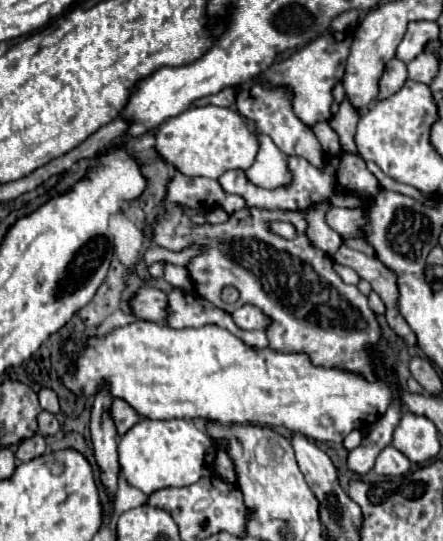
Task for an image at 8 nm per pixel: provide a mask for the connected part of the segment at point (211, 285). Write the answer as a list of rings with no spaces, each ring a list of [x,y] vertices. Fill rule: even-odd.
[[[173,207],[167,211],[163,217],[157,217],[157,223],[153,227],[153,241],[161,247],[167,247],[171,251],[181,251],[189,245],[199,245],[203,249],[203,255],[195,257],[187,267],[191,271],[191,279],[195,283],[195,291],[211,301],[215,307],[233,313],[245,303],[257,305],[265,311],[265,315],[271,317],[271,327],[267,329],[269,345],[277,351],[285,353],[301,353],[305,351],[315,365],[325,365],[325,367],[339,367],[347,371],[361,373],[365,379],[375,379],[373,369],[375,361],[371,359],[371,347],[379,343],[381,339],[381,329],[375,319],[375,313],[367,305],[367,297],[355,287],[347,285],[339,279],[331,265],[331,257],[317,247],[313,247],[305,235],[307,223],[297,211],[269,211],[269,209],[257,209],[257,207],[245,207],[239,213],[235,211],[227,223],[221,225],[193,225],[189,217],[183,213],[181,207]],[[271,221],[287,221],[295,227],[297,235],[295,239],[283,239],[281,235],[275,235],[269,227]],[[233,285],[239,289],[241,297],[237,303],[227,305],[221,301],[221,289]]]

